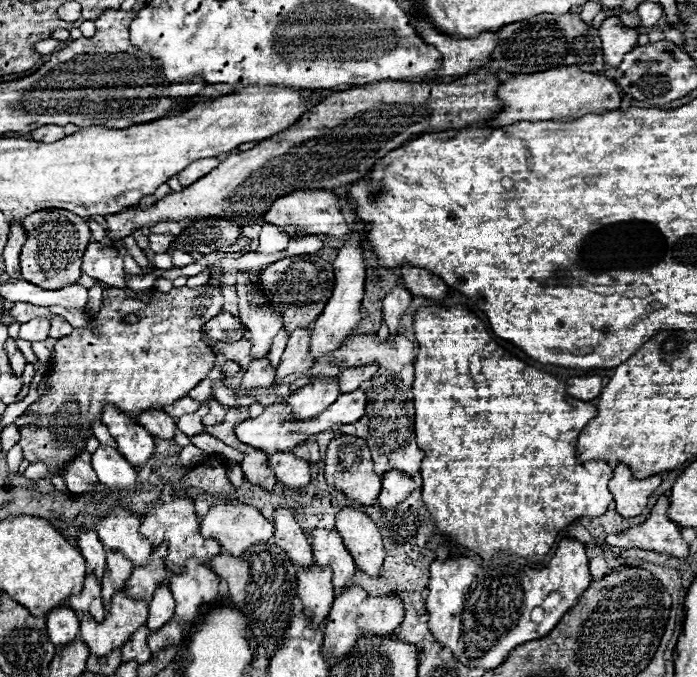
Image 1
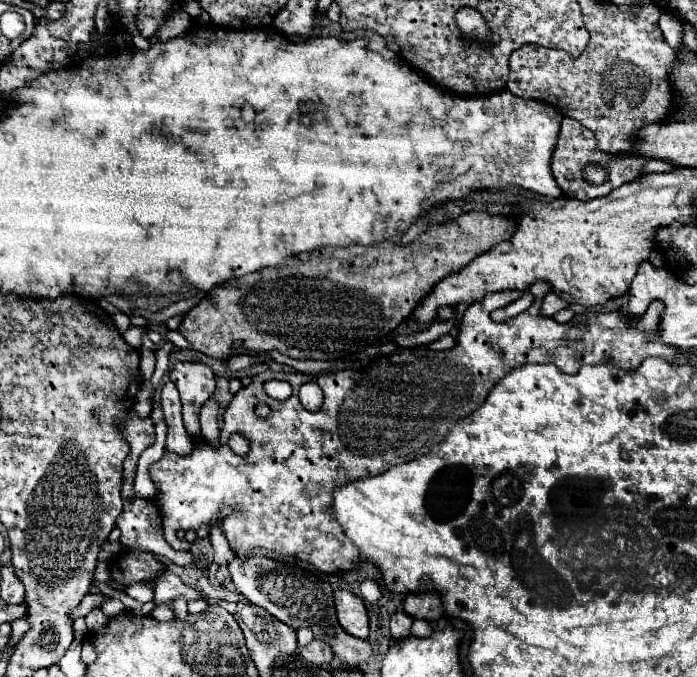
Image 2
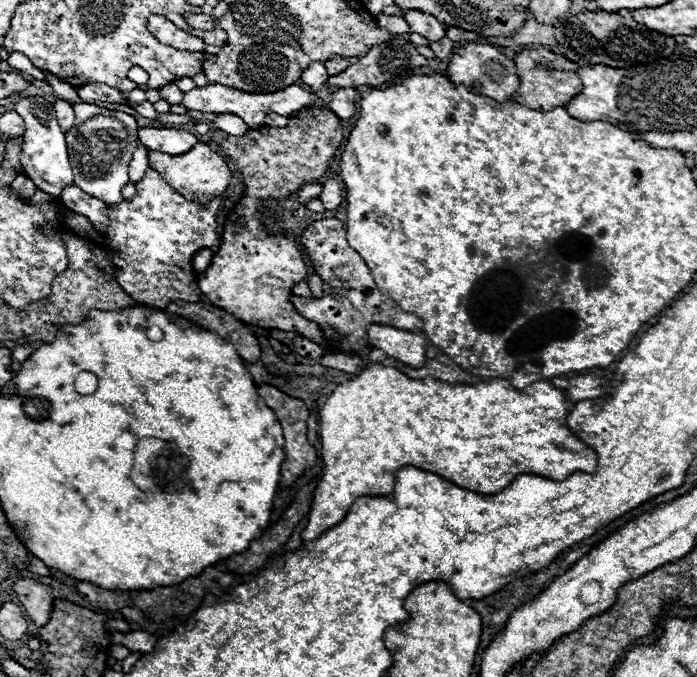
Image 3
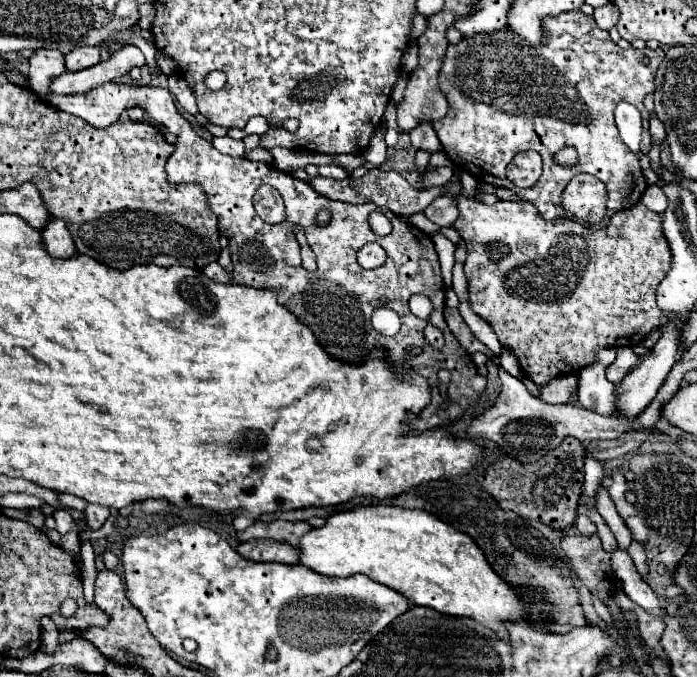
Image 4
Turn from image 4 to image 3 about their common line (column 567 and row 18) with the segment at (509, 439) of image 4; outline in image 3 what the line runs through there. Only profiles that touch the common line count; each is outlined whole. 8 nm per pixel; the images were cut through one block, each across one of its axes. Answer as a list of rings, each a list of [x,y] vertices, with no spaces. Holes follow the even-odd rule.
[[[406,10],[404,20],[410,26],[410,32],[418,32],[430,42],[438,42],[446,38],[446,26],[432,14],[422,12],[422,10]]]

